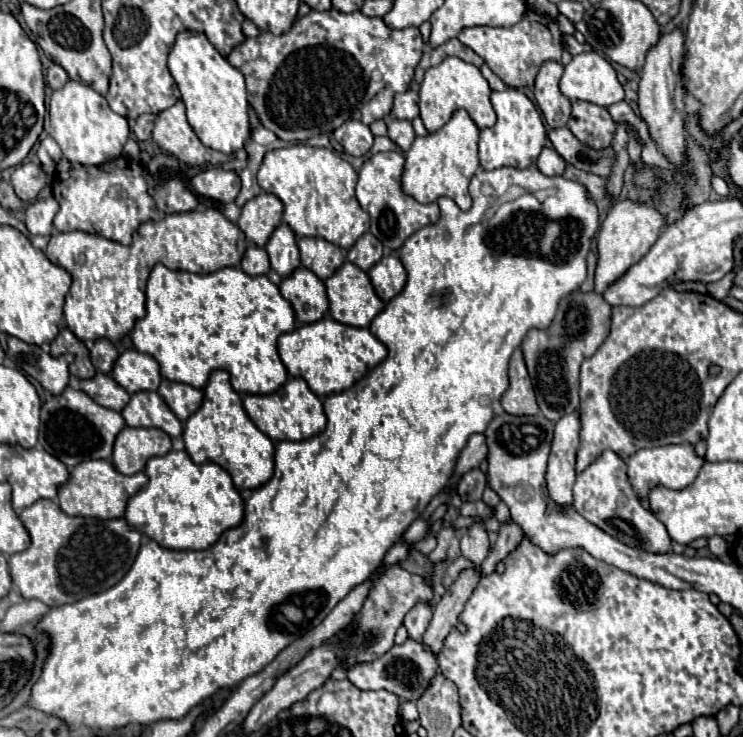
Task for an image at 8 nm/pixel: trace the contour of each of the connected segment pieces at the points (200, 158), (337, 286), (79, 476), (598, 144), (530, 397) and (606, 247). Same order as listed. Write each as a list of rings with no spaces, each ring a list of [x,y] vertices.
[[[176,101],[172,107],[162,111],[156,117],[152,139],[164,151],[176,155],[182,163],[202,167],[212,163],[212,149],[204,147],[196,137],[186,119],[186,109],[182,101]]]
[[[344,261],[334,271],[334,275],[324,281],[324,287],[326,287],[328,303],[330,303],[330,307],[328,307],[330,317],[336,319],[338,323],[348,323],[352,327],[368,327],[370,321],[384,309],[384,303],[374,293],[374,287],[372,287],[368,275],[364,271],[360,271],[360,267],[356,267],[354,263]]]
[[[88,459],[84,463],[78,463],[70,479],[58,487],[58,501],[60,509],[66,515],[78,515],[78,517],[98,517],[98,519],[114,519],[124,515],[124,503],[140,491],[148,483],[148,477],[144,473],[136,475],[122,475],[114,469],[114,465],[108,459]]]
[[[572,101],[572,115],[568,119],[568,129],[592,149],[610,147],[616,131],[616,123],[606,107],[588,103],[588,101]]]
[[[520,347],[510,357],[508,377],[510,377],[510,385],[508,385],[506,393],[502,395],[502,407],[506,409],[506,413],[510,413],[510,415],[536,415],[538,405],[536,405],[532,381],[528,377],[524,355],[522,355]]]
[[[616,201],[598,231],[598,241],[596,241],[598,263],[596,263],[594,291],[604,293],[612,283],[616,283],[628,271],[628,267],[638,263],[656,243],[664,223],[666,223],[664,215],[654,207],[642,207],[632,201]]]

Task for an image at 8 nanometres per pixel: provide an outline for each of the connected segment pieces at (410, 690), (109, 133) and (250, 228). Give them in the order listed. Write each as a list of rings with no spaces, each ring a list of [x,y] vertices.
[[[408,637],[404,641],[404,645],[394,643],[394,647],[390,651],[386,651],[382,657],[368,661],[368,663],[356,663],[356,665],[348,667],[348,679],[352,685],[356,685],[362,691],[384,689],[384,691],[394,693],[402,701],[418,701],[420,695],[430,685],[430,679],[436,675],[436,671],[438,671],[436,653],[428,651],[422,641]]]
[[[68,81],[62,89],[52,93],[47,118],[44,121],[44,134],[56,139],[64,153],[64,159],[68,159],[70,163],[108,163],[120,157],[122,147],[130,137],[128,121],[122,115],[116,115],[100,93],[78,81]]]
[[[260,193],[246,201],[238,227],[244,231],[246,239],[258,247],[264,247],[272,231],[282,221],[282,201],[272,193]]]

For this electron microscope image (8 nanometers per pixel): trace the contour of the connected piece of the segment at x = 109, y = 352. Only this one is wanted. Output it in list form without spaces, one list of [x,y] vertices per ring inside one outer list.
[[[98,339],[94,343],[94,347],[90,349],[90,359],[92,359],[94,367],[104,373],[110,373],[116,357],[118,357],[118,351],[116,351],[114,343],[108,339]]]

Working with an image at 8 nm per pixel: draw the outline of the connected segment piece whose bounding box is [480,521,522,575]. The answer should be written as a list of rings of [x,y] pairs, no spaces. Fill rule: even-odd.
[[[514,521],[502,523],[500,531],[498,531],[498,541],[496,541],[494,549],[488,553],[488,557],[480,565],[482,571],[484,571],[484,575],[492,573],[494,567],[496,567],[496,563],[502,561],[508,555],[508,551],[516,549],[516,543],[520,543],[520,539],[522,539],[522,529],[518,527],[518,523],[514,523]]]

